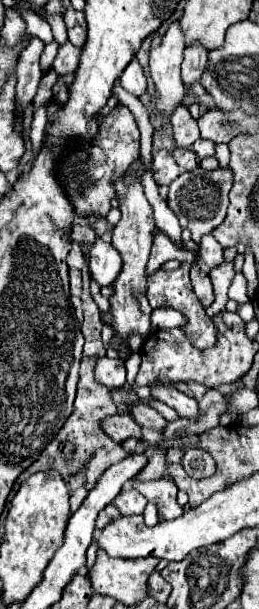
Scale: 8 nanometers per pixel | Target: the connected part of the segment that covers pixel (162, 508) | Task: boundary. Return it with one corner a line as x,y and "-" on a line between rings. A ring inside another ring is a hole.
169,475
153,481
133,479
133,487
145,495
147,501
153,501
165,519
177,519
183,513
183,507
177,503
177,485

